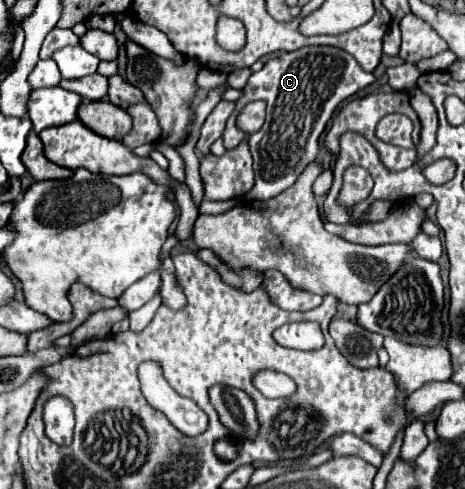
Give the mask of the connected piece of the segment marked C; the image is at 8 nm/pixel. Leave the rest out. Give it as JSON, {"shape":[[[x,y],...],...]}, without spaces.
{"shape":[[[301,47],[269,59],[261,71],[253,73],[247,87],[243,87],[243,95],[235,101],[235,109],[229,115],[223,133],[225,149],[237,147],[245,139],[245,133],[235,127],[239,109],[247,101],[255,99],[267,103],[267,121],[251,139],[251,153],[255,161],[263,163],[263,181],[255,181],[253,189],[243,195],[243,201],[267,201],[291,187],[297,175],[319,155],[321,135],[341,101],[349,99],[373,81],[373,73],[363,71],[347,51],[337,47]]]}

